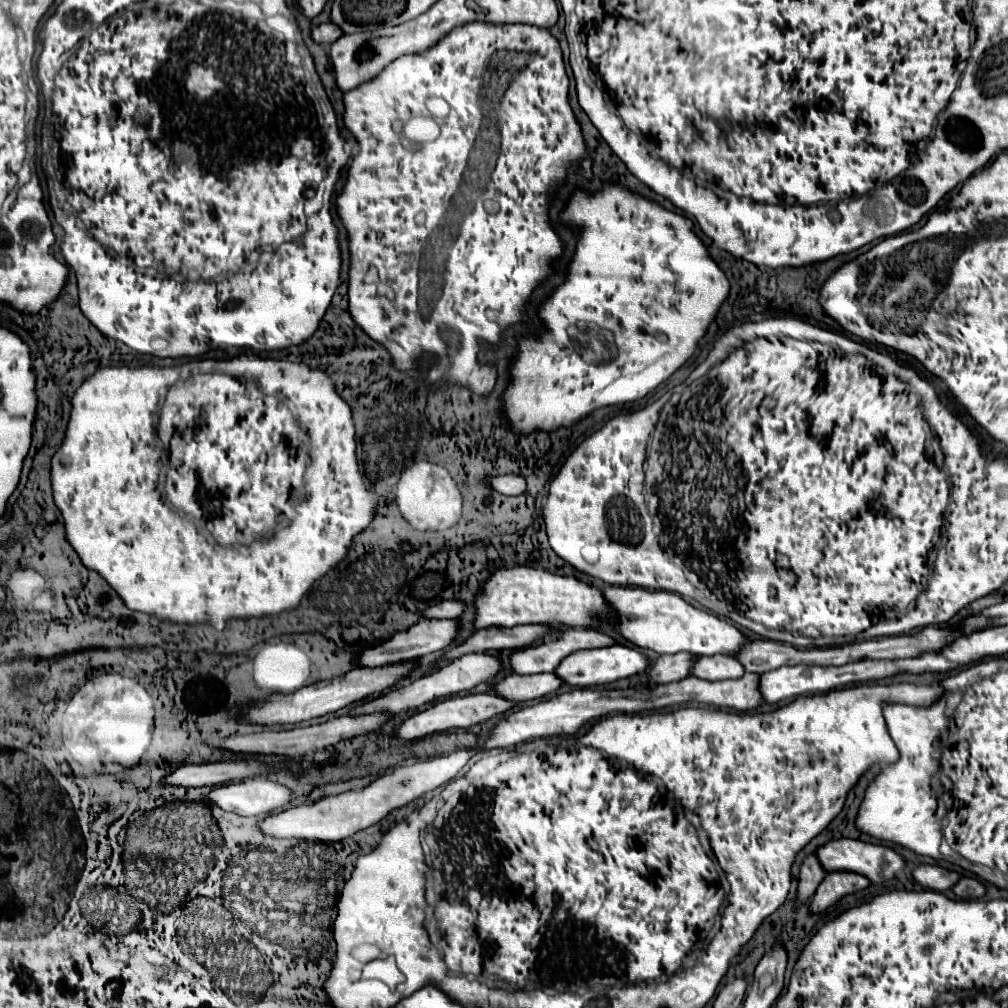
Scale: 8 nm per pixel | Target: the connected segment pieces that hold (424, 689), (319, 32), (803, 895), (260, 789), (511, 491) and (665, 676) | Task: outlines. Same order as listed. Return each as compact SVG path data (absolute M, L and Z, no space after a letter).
M470 654L470 656L462 656L462 660L454 660L454 664L446 664L446 668L442 668L442 672L436 672L434 676L424 676L420 680L414 680L410 684L404 684L396 690L390 690L388 694L370 700L362 706L356 706L350 710L348 716L362 716L362 714L374 714L374 712L390 712L390 714L398 714L402 710L416 710L422 704L428 704L436 698L444 698L450 694L458 694L462 690L472 690L482 682L492 682L494 676L500 672L500 662L498 658L490 656L490 654Z
M326 22L326 24L316 26L310 36L312 36L312 40L314 40L316 44L332 44L332 42L336 42L342 34L338 32L338 28L334 28L334 24Z
M814 854L806 856L802 868L800 868L800 880L798 880L798 896L796 896L796 906L798 904L806 904L812 894L816 892L818 884L822 882L822 878L826 876L826 872L822 870L822 866L818 864L818 858Z
M254 778L218 786L204 794L204 800L226 812L240 816L260 816L286 806L292 800L292 792L278 782Z
M504 474L504 476L486 476L486 484L506 496L518 496L526 490L526 482L522 476L516 474Z
M678 652L672 656L660 656L650 668L650 682L652 684L668 684L688 676L690 664L694 664L694 654Z

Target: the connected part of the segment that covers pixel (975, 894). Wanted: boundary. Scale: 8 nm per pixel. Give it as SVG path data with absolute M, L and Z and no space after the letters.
M960 878L954 884L952 892L962 900L976 900L976 898L982 898L986 894L986 886L976 878Z

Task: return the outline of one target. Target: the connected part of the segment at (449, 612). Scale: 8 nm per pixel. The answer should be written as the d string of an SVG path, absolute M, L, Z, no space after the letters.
M446 600L440 604L434 604L430 608L426 608L422 612L422 618L426 620L450 620L450 618L458 618L464 612L464 604L462 602L454 602L454 600Z

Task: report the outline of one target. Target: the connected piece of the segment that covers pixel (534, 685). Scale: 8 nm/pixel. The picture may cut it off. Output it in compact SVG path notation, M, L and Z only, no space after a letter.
M510 674L504 680L498 680L492 686L492 692L510 702L528 702L528 700L550 696L560 686L562 682L558 682L554 674L532 674L532 676Z

